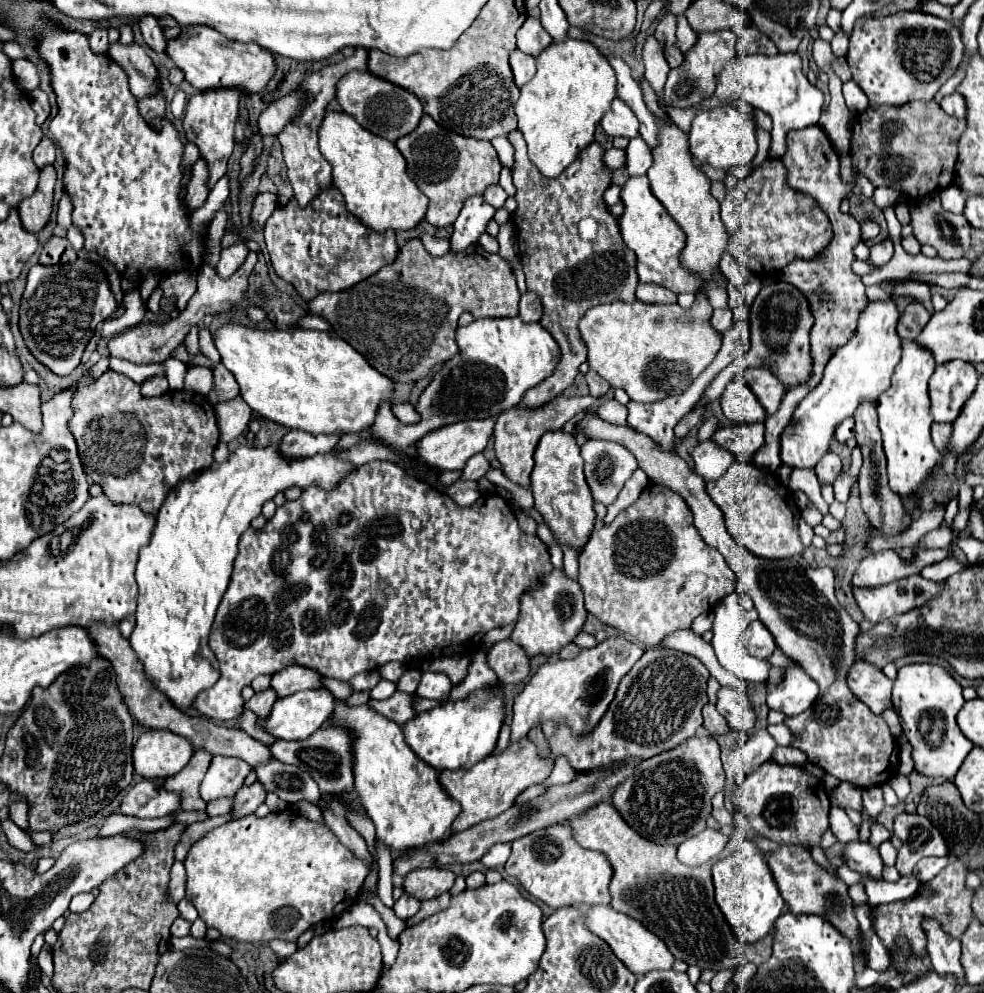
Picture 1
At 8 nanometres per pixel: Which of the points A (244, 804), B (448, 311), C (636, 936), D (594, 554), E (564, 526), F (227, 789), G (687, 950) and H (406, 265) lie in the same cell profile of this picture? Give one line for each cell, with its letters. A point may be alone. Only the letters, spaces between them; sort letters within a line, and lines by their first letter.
A
B H
C
D
E
F
G

